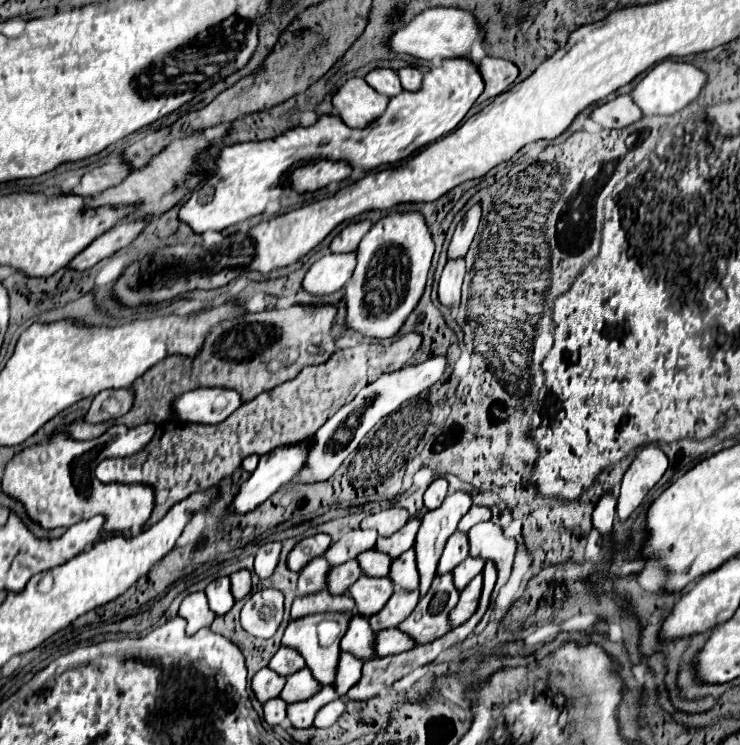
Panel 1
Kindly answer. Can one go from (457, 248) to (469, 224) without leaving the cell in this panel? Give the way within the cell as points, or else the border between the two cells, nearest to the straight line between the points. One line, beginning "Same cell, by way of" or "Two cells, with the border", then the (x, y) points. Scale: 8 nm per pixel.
Same cell, by way of (465, 236)

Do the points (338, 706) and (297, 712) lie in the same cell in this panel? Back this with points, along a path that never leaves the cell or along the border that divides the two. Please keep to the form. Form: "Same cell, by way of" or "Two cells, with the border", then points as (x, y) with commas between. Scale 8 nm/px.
Two cells, with the border (313, 725), (318, 711), (324, 705), (339, 698)

